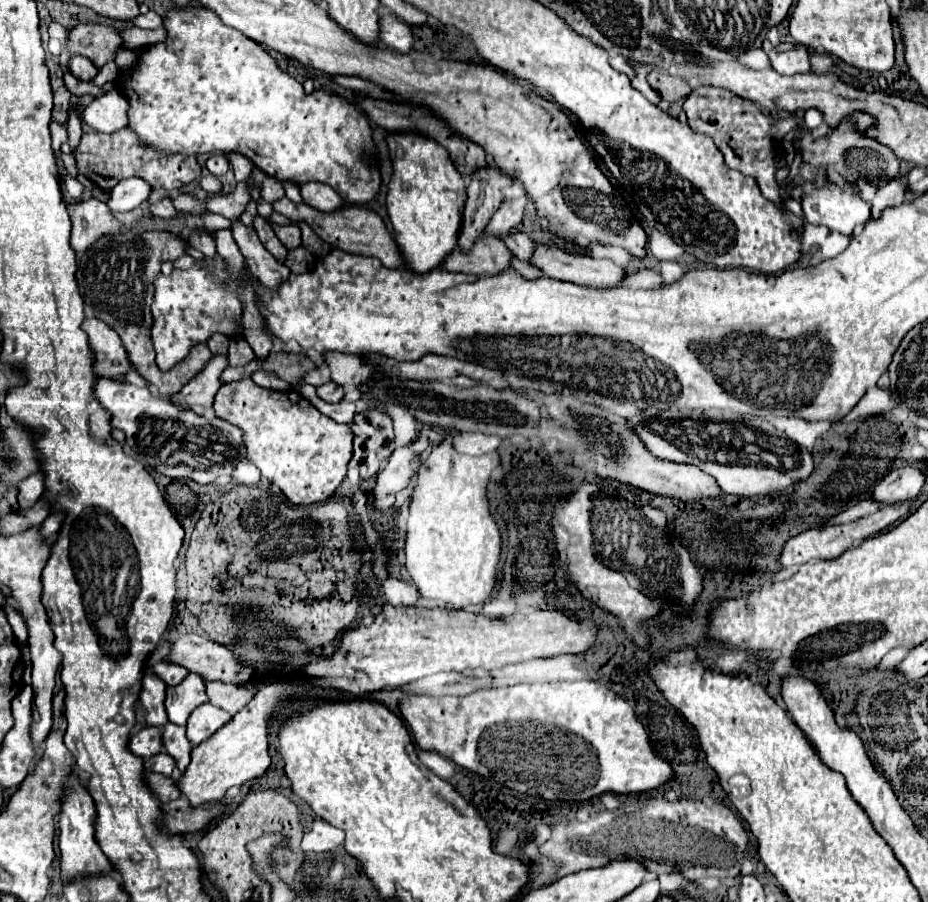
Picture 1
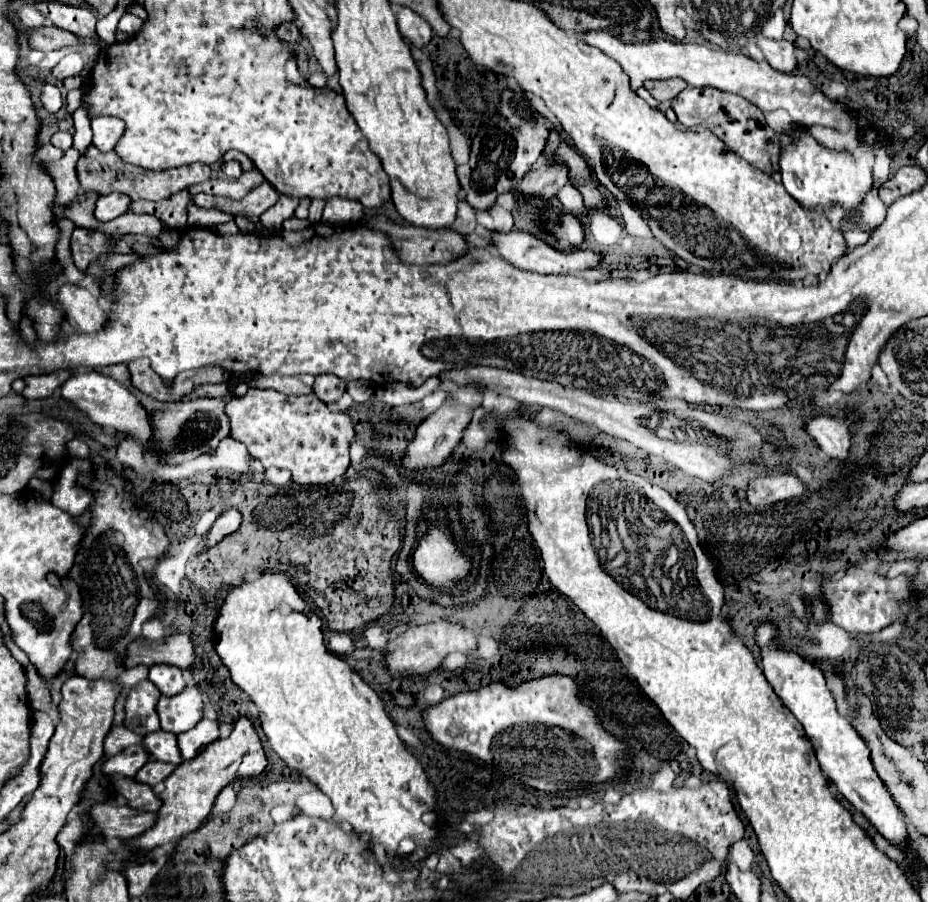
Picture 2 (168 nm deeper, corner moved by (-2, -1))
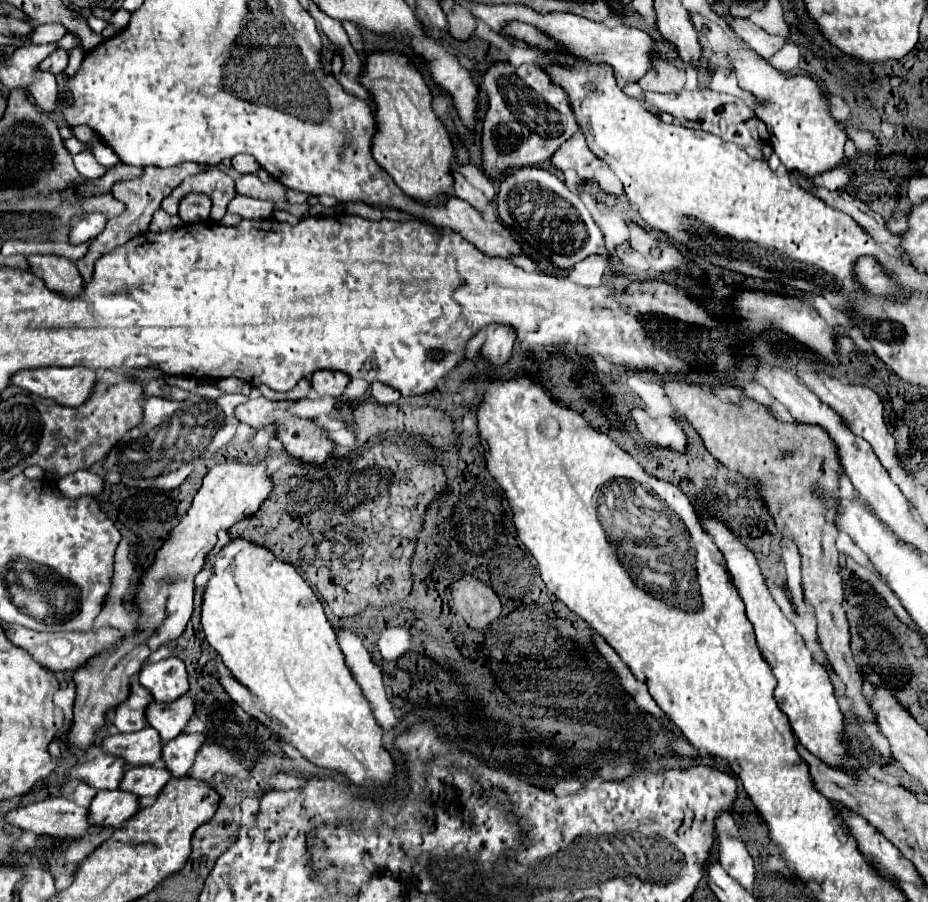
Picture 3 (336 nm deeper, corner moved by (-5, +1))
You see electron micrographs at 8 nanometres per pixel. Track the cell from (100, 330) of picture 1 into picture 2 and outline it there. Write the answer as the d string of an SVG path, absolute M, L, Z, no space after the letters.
M62 286L58 292L58 302L66 312L68 324L78 334L94 334L106 328L108 314L98 304L92 292L76 286Z

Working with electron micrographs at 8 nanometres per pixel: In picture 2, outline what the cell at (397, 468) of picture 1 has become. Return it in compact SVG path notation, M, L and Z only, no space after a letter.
M474 386L458 388L458 392L454 394L454 402L452 404L440 406L432 416L428 416L416 428L414 438L410 440L410 444L404 450L402 468L408 470L408 472L422 472L422 470L428 470L428 468L442 466L450 458L450 454L456 448L456 444L460 442L462 432L464 432L464 428L468 426L468 422L472 418L472 410L476 406L480 406L480 404L482 404L482 390L478 390Z

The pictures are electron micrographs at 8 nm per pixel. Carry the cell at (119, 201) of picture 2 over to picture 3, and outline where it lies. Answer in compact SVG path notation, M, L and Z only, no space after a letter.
M85 216L69 232L69 244L83 244L93 240L105 228L107 216Z

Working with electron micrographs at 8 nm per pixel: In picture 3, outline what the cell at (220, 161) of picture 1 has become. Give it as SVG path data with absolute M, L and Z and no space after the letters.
M237 154L233 160L231 160L231 164L233 164L233 168L237 170L237 172L241 172L241 174L255 174L261 166L259 166L259 162L253 158L253 156L249 156L249 154Z

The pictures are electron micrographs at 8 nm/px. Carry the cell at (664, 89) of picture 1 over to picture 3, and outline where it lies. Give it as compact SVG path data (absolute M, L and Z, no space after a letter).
M657 54L651 58L651 70L637 84L653 92L681 92L685 86L685 72Z

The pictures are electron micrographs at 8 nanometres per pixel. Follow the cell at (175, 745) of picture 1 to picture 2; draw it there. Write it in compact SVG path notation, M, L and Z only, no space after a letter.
M156 730L144 736L144 746L160 762L170 762L170 764L182 764L182 754L178 750L178 740L176 734L168 734L164 730Z

